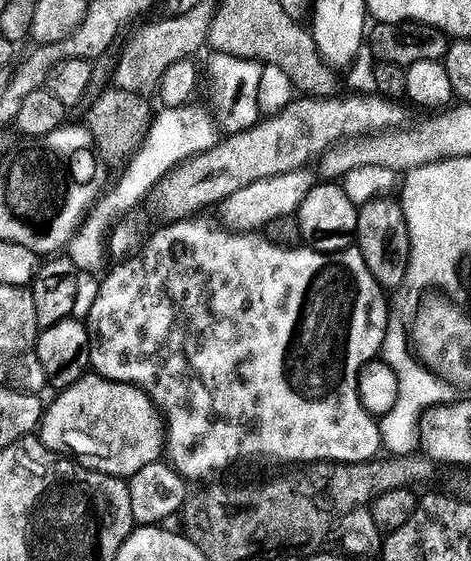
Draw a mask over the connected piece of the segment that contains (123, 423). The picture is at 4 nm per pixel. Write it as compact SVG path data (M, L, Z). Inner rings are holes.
M87 375L73 380L72 385L63 389L60 397L49 406L38 429L42 443L51 452L65 452L77 461L97 460L96 468L104 472L105 477L131 478L146 466L157 463L166 452L166 421L152 398L135 384L119 384L105 376Z

